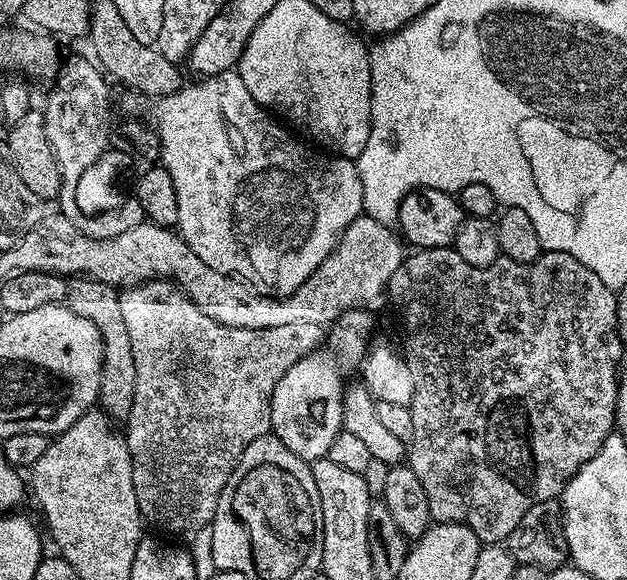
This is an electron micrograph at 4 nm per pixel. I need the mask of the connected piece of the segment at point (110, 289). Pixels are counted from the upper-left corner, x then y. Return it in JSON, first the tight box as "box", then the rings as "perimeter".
{"box":[65,277,135,421],"perimeter":[[[73,277],[68,280],[69,288],[65,294],[65,303],[79,317],[87,317],[99,329],[103,345],[103,361],[99,377],[100,410],[113,421],[124,421],[129,418],[131,401],[135,397],[135,356],[131,353],[131,337],[127,325],[123,322],[123,309],[119,309],[121,300],[118,288],[110,283],[100,283],[95,279]]]}

